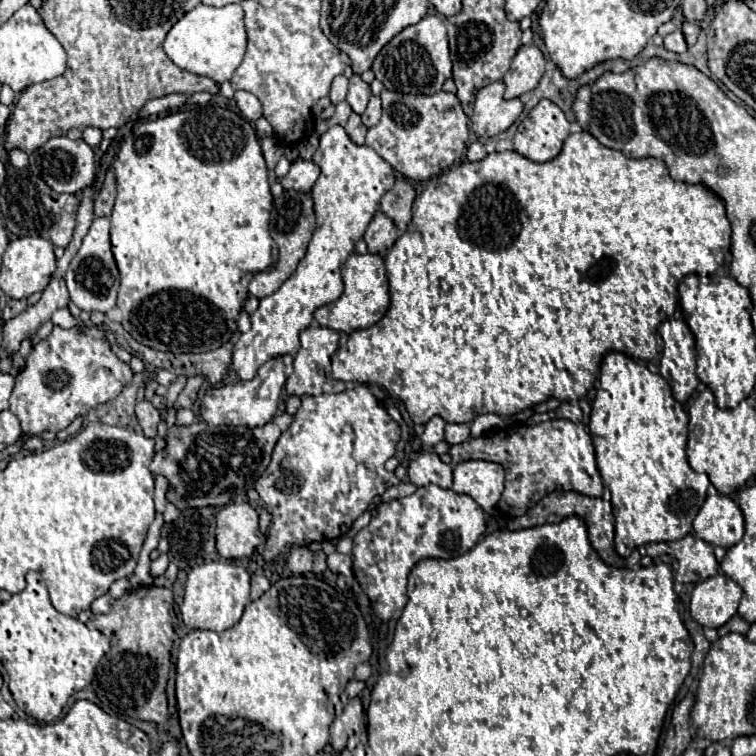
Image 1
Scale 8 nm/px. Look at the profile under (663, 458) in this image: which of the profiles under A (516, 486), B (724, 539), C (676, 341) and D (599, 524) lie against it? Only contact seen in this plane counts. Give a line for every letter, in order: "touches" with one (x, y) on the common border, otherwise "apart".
A: touches (596, 462)
B: touches (697, 512)
C: touches (671, 389)
D: touches (614, 523)

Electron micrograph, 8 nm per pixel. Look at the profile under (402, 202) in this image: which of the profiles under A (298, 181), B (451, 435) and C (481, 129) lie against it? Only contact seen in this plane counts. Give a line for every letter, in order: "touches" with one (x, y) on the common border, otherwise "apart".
A: apart
B: apart
C: apart

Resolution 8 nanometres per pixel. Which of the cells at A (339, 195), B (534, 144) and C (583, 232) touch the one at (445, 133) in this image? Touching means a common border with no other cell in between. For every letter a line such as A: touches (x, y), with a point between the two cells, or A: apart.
A: touches (382, 157)
B: apart
C: touches (441, 172)

